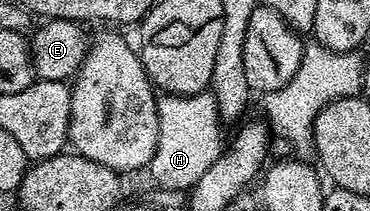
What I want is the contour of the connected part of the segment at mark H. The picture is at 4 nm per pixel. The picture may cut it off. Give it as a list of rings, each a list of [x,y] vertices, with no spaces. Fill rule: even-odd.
[[[204,91],[200,94],[191,94],[189,97],[180,95],[161,95],[157,99],[158,108],[158,147],[155,149],[155,156],[151,158],[148,172],[157,181],[156,184],[165,190],[178,190],[181,192],[190,190],[193,184],[202,178],[206,169],[210,168],[214,161],[221,154],[224,147],[224,139],[220,132],[222,119],[217,112],[217,102],[214,100],[211,91]]]

